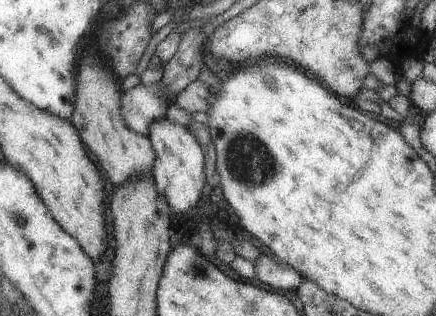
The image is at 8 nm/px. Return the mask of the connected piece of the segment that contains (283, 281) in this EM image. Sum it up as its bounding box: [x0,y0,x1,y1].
[253,255,304,290]

